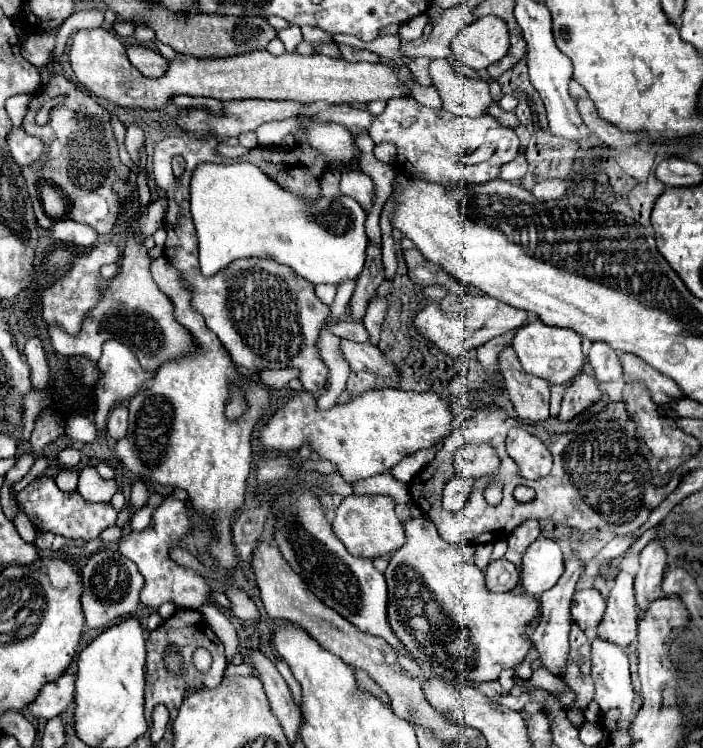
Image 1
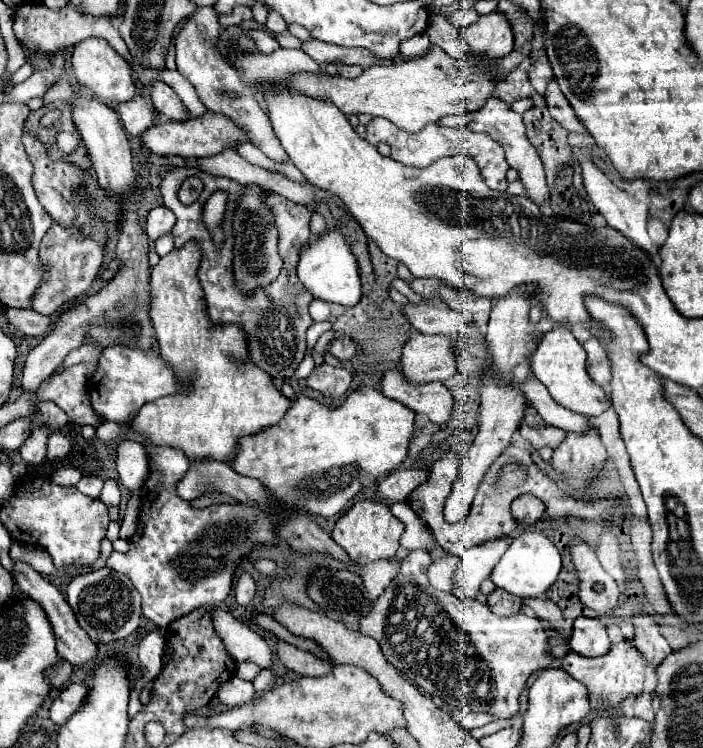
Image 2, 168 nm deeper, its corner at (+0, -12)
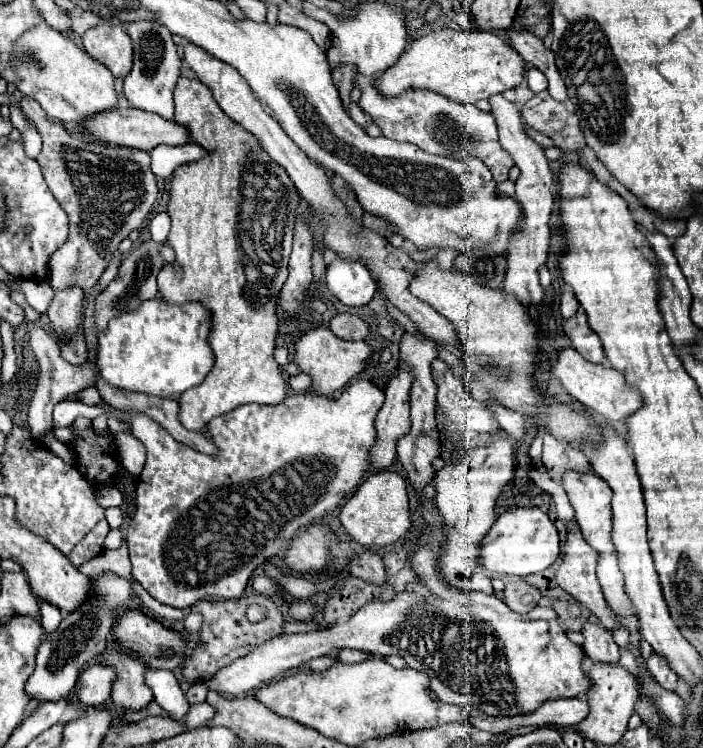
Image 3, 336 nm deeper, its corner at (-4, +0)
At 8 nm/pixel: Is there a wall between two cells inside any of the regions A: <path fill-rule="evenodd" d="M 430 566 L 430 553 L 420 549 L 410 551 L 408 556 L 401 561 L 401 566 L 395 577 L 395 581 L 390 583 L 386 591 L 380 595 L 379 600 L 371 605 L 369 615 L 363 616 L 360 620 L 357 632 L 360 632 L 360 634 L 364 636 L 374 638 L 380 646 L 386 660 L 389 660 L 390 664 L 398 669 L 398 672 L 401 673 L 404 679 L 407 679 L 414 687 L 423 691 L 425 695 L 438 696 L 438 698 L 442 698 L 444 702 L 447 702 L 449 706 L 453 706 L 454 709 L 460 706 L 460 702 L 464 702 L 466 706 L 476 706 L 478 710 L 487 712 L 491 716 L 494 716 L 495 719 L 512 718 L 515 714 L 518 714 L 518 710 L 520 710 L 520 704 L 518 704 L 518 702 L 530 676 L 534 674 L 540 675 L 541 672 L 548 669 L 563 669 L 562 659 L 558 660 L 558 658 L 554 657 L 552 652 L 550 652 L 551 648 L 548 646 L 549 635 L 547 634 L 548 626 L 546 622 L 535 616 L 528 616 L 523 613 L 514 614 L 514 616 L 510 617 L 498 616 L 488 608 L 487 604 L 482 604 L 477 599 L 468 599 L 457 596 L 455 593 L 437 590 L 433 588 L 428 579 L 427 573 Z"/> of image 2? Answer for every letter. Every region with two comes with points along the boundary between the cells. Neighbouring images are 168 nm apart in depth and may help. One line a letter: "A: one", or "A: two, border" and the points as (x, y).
A: one

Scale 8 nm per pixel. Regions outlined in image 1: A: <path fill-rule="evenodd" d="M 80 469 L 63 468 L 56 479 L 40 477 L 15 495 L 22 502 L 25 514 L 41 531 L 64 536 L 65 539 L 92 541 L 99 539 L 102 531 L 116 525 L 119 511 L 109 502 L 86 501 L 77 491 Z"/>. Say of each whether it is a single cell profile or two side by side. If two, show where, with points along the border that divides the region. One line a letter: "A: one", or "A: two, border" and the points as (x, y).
A: two, border (55, 480), (55, 483), (64, 491), (76, 490)

